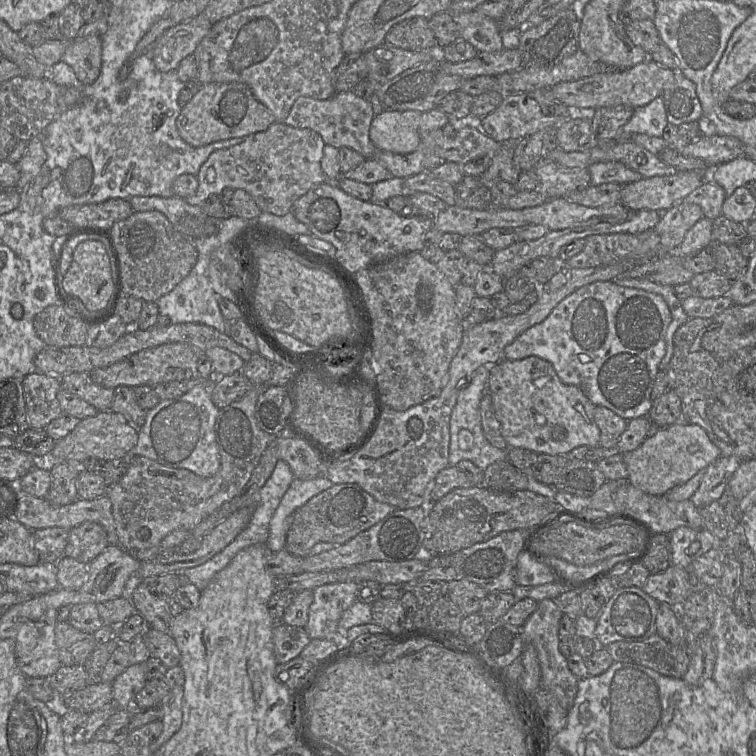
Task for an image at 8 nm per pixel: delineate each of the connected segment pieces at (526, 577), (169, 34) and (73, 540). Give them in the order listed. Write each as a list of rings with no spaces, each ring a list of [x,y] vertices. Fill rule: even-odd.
[[[527,551],[519,554],[515,582],[518,586],[539,586],[558,580],[556,573],[546,564],[535,560]]]
[[[203,15],[168,28],[154,43],[151,58],[163,73],[175,70],[181,60],[192,55],[213,24]]]
[[[85,522],[70,530],[63,556],[89,564],[110,545],[104,528],[95,522]]]

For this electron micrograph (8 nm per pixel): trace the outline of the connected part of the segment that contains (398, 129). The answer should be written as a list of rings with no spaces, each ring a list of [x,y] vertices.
[[[383,110],[372,120],[370,140],[377,148],[395,154],[408,154],[417,150],[422,113],[415,110]]]

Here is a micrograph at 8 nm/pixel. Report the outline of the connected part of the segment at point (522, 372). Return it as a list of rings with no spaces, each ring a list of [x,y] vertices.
[[[529,356],[520,360],[502,359],[491,367],[487,393],[492,397],[501,434],[510,448],[521,448],[536,454],[567,455],[581,446],[597,447],[600,430],[595,423],[595,405],[581,389],[562,382],[552,364],[540,357]]]

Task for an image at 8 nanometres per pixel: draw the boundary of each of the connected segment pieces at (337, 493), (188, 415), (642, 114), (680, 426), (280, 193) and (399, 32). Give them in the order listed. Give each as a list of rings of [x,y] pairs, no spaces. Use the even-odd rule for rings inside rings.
[[[337,484],[311,498],[287,518],[284,549],[292,555],[305,558],[311,548],[320,542],[344,544],[394,512],[393,505],[373,498],[358,484]]]
[[[213,379],[190,385],[190,389],[182,396],[161,400],[154,408],[147,411],[145,423],[138,428],[137,444],[130,455],[143,456],[170,468],[187,469],[201,477],[213,477],[221,467],[215,437],[215,423],[220,410],[212,402]]]
[[[658,96],[645,106],[635,109],[629,121],[618,131],[615,141],[626,141],[634,134],[662,137],[668,125],[662,96]]]
[[[684,421],[666,428],[655,428],[636,450],[621,454],[628,470],[628,480],[638,489],[654,496],[663,496],[687,482],[721,456],[719,448],[701,426]]]
[[[275,122],[266,130],[251,134],[242,143],[212,152],[200,167],[196,178],[198,188],[185,201],[192,206],[199,206],[211,195],[219,195],[223,189],[245,190],[264,213],[282,216],[290,212],[294,202],[306,194],[312,187],[328,181],[321,169],[321,158],[325,143],[315,131],[294,128],[284,122]]]
[[[414,17],[396,24],[385,36],[387,44],[410,51],[434,50],[435,36],[429,19]]]

